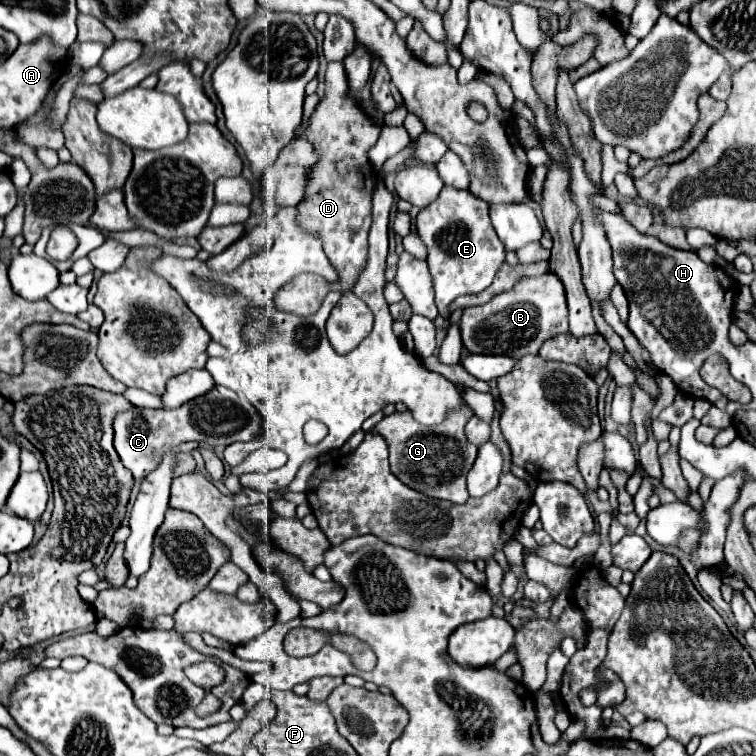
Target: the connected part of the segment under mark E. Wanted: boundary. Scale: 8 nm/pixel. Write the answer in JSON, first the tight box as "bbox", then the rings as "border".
{"bbox":[416,185,506,317],"border":[[[450,185],[442,187],[438,199],[418,213],[416,229],[428,249],[428,269],[434,283],[436,307],[442,317],[448,317],[448,305],[458,295],[480,293],[490,287],[506,263],[506,247],[490,223],[488,203],[470,191],[460,191]]]}

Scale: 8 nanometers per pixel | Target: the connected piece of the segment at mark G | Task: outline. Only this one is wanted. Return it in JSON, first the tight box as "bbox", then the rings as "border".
{"bbox":[374,403,478,503],"border":[[[462,403],[462,407],[456,411],[450,411],[444,423],[426,427],[420,425],[410,411],[402,411],[384,417],[374,431],[386,439],[390,447],[390,469],[404,485],[410,485],[414,491],[434,499],[466,503],[470,497],[466,489],[466,475],[472,469],[478,453],[478,447],[470,443],[464,433],[464,427],[472,415],[474,411],[470,405]]]}

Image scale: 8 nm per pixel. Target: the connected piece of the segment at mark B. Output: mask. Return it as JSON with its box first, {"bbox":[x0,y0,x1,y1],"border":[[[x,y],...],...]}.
{"bbox":[458,273,568,359],"border":[[[556,273],[520,277],[510,291],[492,297],[486,305],[464,309],[458,327],[462,343],[470,353],[510,355],[518,359],[528,353],[534,355],[548,337],[568,331],[564,285]]]}

